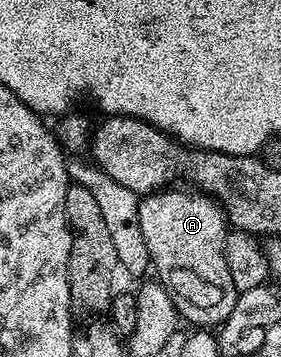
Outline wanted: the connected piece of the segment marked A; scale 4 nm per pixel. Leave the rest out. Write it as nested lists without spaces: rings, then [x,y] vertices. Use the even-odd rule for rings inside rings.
[[[165,187],[141,200],[138,220],[151,268],[154,273],[156,269],[155,276],[172,296],[177,314],[192,327],[223,325],[234,311],[238,294],[226,267],[224,235],[230,226],[219,201],[188,187]]]

